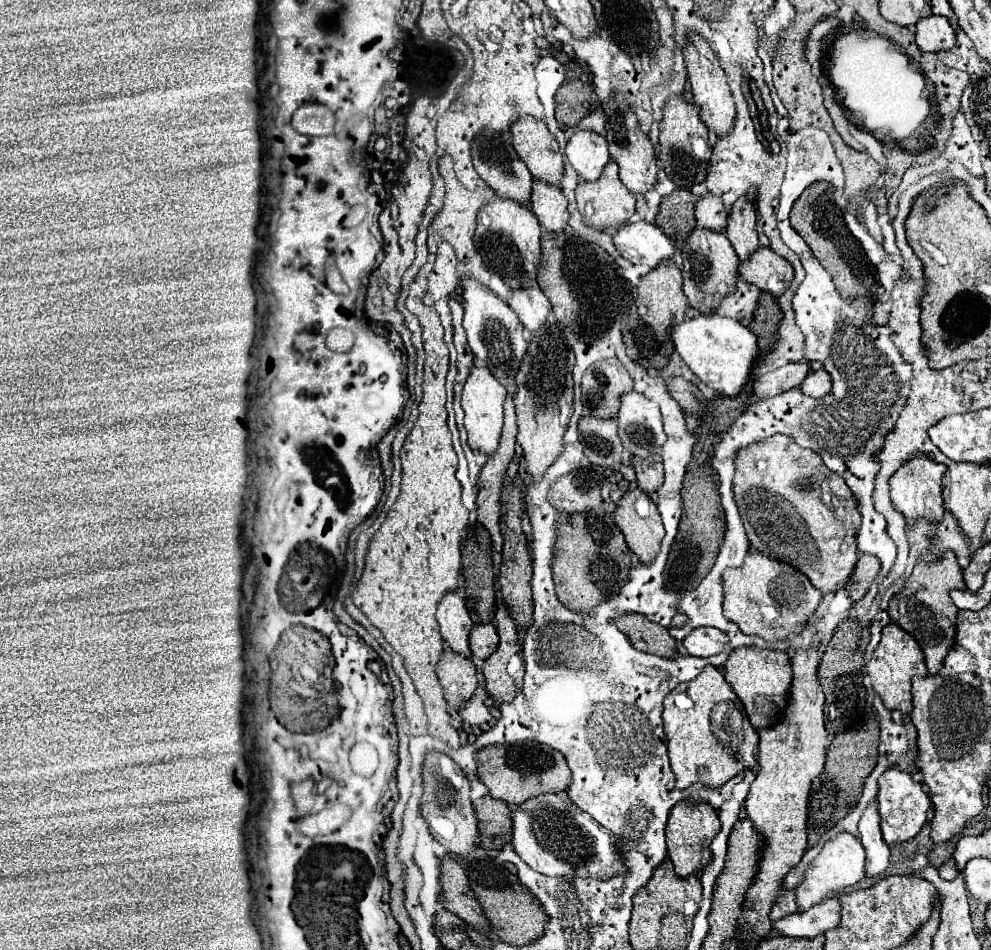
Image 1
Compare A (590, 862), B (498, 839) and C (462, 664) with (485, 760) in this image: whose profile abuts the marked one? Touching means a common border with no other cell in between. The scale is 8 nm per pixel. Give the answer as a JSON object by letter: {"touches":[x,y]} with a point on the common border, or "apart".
{"A":{"touches":[537,795]},"B":{"touches":[500,799]},"C":"apart"}

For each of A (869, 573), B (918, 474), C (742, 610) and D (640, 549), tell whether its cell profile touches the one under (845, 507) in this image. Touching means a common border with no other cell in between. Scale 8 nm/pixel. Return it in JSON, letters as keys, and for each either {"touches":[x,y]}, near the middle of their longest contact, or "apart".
{"A":{"touches":[852,571]},"B":"apart","C":{"touches":[792,567]},"D":"apart"}

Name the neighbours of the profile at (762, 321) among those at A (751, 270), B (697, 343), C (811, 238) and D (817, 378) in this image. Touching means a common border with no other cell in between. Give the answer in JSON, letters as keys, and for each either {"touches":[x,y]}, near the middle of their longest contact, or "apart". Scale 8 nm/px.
{"A":{"touches":[769,293]},"B":{"touches":[756,340]},"C":"apart","D":"apart"}

